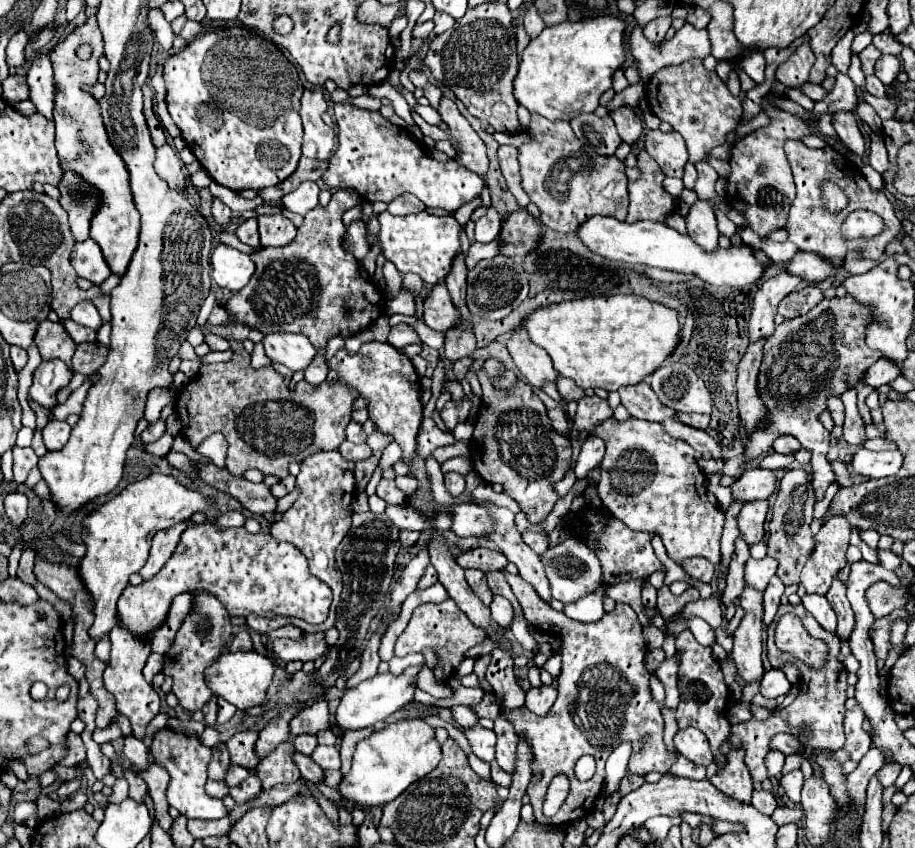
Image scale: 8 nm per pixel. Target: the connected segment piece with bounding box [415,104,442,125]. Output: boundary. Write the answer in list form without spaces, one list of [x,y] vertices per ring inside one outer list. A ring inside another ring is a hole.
[[[417,104],[415,110],[427,123],[431,125],[438,125],[442,120],[438,112],[431,106]]]

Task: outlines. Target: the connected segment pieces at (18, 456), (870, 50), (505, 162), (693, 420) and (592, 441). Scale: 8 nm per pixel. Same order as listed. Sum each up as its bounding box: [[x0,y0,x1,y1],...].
[[14,448,38,484],[860,44,882,74],[498,146,528,206],[678,414,710,428],[574,436,604,478]]

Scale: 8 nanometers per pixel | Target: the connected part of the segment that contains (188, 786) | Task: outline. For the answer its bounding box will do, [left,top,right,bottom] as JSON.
[150,728,228,820]

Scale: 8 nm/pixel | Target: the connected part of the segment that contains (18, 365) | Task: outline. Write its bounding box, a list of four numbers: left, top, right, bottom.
[10,346,28,372]

